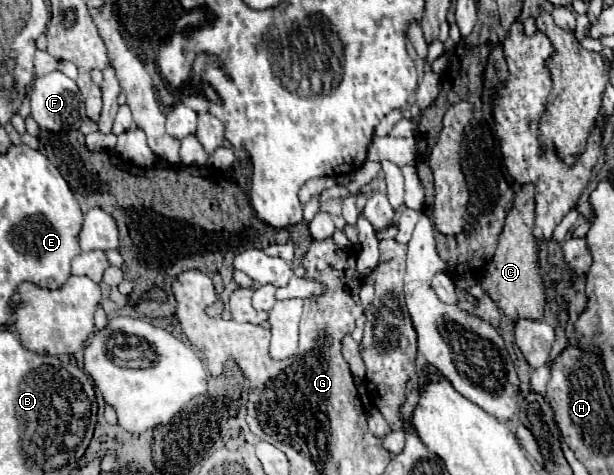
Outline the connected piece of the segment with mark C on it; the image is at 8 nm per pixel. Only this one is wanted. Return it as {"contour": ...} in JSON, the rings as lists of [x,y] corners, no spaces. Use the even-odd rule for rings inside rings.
{"contour":[[[522,185],[522,189],[514,197],[512,211],[506,217],[506,225],[504,225],[504,231],[500,235],[496,255],[490,261],[490,265],[486,267],[488,275],[484,275],[482,281],[480,281],[484,293],[488,293],[490,299],[494,299],[498,309],[502,309],[504,315],[510,321],[518,321],[518,319],[538,321],[544,315],[546,299],[544,299],[542,277],[538,275],[538,267],[536,267],[538,241],[532,235],[534,207],[536,207],[534,187],[532,185]]]}

